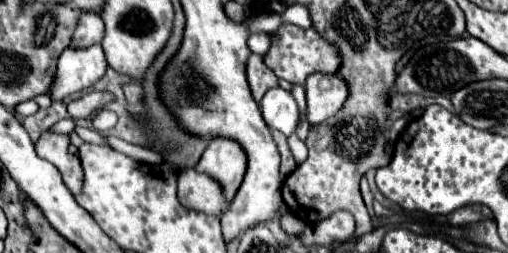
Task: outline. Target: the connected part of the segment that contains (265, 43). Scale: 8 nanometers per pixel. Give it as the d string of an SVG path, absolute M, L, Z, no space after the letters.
M257 33L257 35L249 35L247 39L247 47L251 53L257 55L265 55L269 51L269 35L267 33Z

